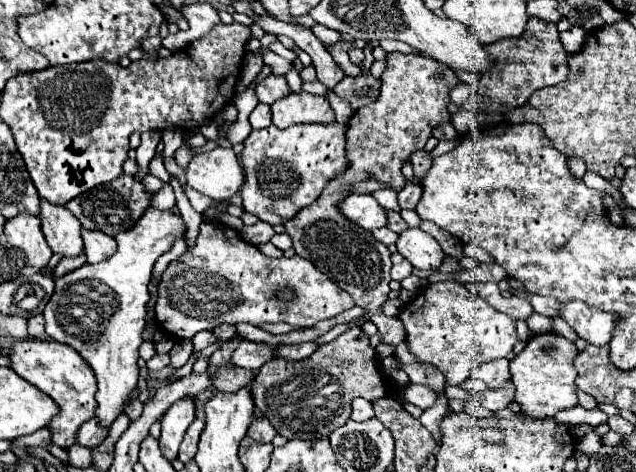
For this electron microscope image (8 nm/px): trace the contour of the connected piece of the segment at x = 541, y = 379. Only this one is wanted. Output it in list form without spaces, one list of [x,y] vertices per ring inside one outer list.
[[[540,333],[532,335],[520,355],[510,361],[512,383],[516,385],[516,403],[520,403],[522,411],[534,419],[546,419],[556,415],[562,409],[570,409],[578,405],[576,397],[576,367],[574,359],[578,349],[572,341],[556,333]]]

